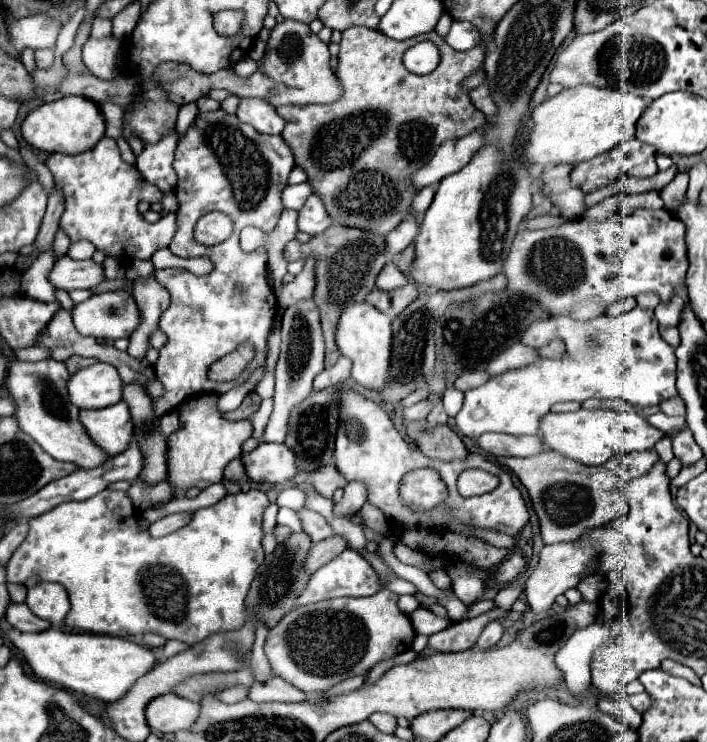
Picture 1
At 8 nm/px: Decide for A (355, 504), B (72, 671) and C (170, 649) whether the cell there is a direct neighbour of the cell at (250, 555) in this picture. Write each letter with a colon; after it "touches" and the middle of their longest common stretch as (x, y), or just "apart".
A: apart
B: touches (98, 633)
C: touches (178, 640)

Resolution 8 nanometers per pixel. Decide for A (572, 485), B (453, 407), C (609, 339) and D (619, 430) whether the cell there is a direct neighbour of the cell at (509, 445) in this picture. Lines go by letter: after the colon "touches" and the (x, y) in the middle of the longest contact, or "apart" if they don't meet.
A: touches (520, 456)
B: apart
C: touches (505, 433)
D: touches (541, 441)

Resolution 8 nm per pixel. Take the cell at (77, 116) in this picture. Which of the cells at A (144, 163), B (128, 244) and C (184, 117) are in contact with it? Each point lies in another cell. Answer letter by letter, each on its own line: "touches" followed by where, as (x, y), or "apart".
A: apart
B: touches (81, 151)
C: apart

